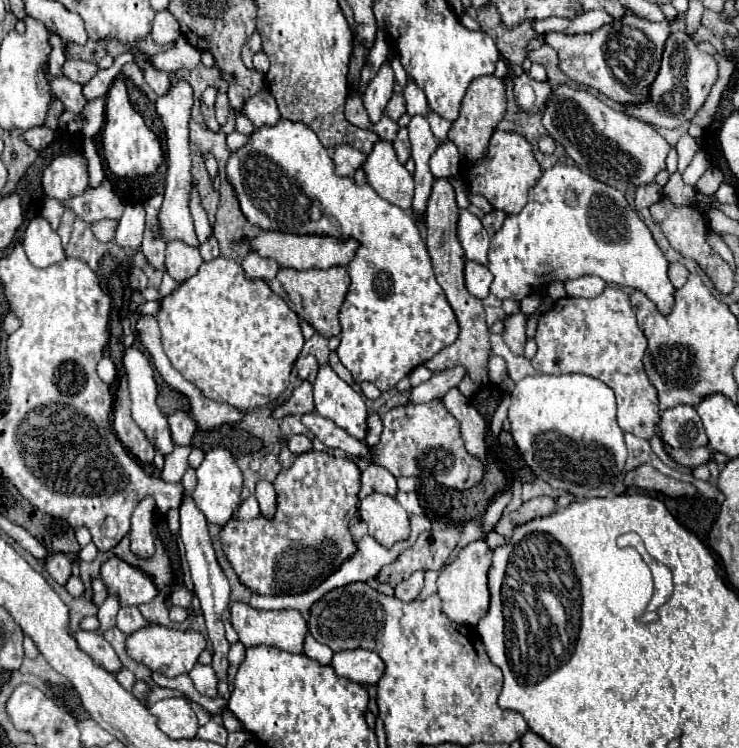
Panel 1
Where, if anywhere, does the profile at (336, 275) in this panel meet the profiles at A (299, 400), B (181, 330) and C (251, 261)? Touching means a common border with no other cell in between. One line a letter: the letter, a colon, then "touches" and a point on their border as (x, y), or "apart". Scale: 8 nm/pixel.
A: apart
B: touches (283, 300)
C: touches (274, 276)

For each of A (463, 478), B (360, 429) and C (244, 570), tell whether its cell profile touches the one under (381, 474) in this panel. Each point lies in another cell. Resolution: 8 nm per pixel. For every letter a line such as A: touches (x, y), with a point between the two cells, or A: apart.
A: touches (389, 471)
B: apart
C: touches (360, 485)

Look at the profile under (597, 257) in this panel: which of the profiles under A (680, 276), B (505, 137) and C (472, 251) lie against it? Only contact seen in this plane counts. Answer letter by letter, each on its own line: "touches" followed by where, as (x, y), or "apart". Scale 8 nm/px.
A: touches (669, 278)
B: touches (527, 195)
C: touches (488, 250)

